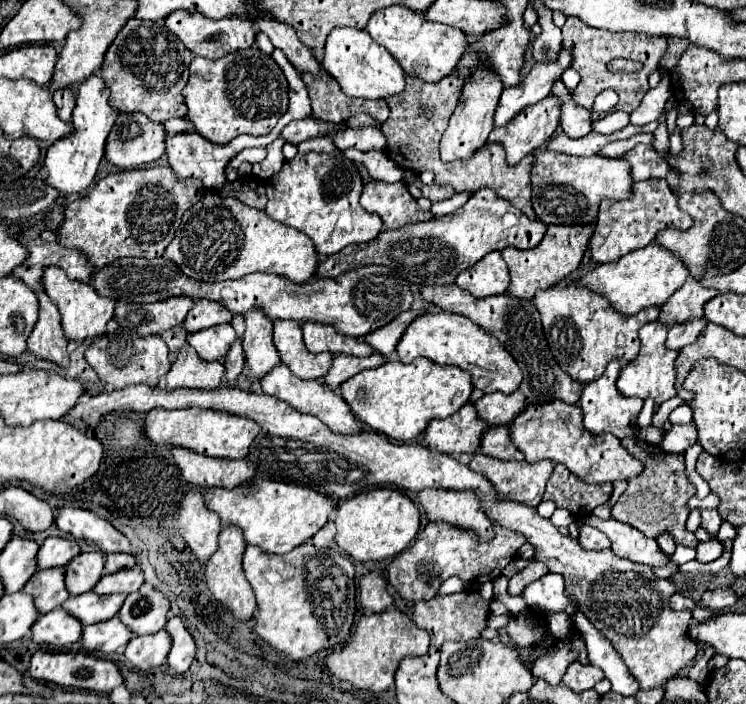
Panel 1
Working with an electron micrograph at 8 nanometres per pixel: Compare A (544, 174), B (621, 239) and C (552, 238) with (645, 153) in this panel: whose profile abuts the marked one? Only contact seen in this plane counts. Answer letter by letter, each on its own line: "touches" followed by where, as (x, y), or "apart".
A: touches (631, 167)
B: touches (655, 177)
C: apart

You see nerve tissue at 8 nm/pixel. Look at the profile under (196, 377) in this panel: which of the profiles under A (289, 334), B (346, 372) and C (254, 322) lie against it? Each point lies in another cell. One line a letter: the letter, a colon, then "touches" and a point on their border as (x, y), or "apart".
A: apart
B: apart
C: apart

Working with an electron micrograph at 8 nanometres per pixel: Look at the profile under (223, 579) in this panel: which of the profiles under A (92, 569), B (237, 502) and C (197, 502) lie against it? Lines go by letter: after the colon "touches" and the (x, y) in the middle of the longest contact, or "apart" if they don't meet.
A: apart
B: touches (240, 529)
C: touches (216, 548)

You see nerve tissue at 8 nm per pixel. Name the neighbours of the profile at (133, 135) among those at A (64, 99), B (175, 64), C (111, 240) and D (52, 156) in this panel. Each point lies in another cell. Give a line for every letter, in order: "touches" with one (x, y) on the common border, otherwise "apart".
A: apart
B: touches (144, 115)
C: touches (128, 169)
D: touches (108, 135)

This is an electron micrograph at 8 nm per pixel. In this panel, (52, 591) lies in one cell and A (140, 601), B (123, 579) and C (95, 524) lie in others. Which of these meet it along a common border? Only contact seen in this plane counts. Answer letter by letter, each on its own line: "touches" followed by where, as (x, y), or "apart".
A: apart
B: apart
C: apart

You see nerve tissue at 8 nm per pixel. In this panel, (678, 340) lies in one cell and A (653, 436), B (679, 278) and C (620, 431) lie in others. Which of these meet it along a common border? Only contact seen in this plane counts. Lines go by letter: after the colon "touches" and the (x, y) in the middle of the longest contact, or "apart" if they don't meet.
A: apart
B: apart
C: apart

